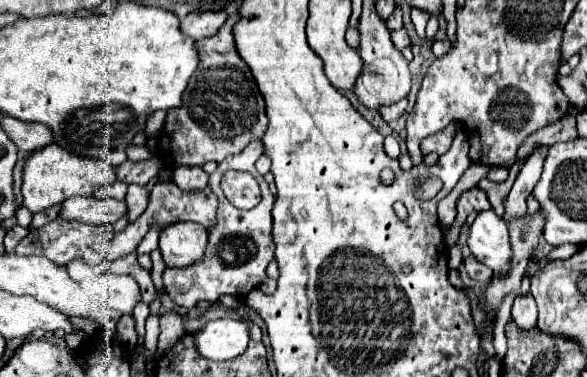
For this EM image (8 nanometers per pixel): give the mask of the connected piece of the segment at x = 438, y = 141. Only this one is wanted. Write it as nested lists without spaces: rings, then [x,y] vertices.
[[[446,126],[444,130],[440,130],[440,132],[436,132],[436,134],[430,134],[428,138],[424,138],[422,140],[422,144],[420,144],[420,150],[422,150],[422,154],[426,156],[426,154],[430,154],[430,152],[436,152],[436,154],[444,154],[444,152],[448,152],[448,146],[452,144],[452,138],[456,136],[456,126]]]

